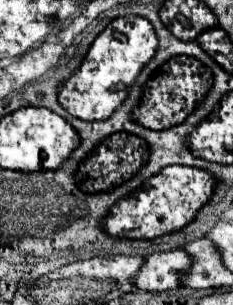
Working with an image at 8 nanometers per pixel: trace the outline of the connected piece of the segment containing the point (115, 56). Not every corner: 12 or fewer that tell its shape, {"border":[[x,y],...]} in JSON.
{"border":[[121,16],[61,84],[81,120],[109,118],[157,52],[147,18]]}

